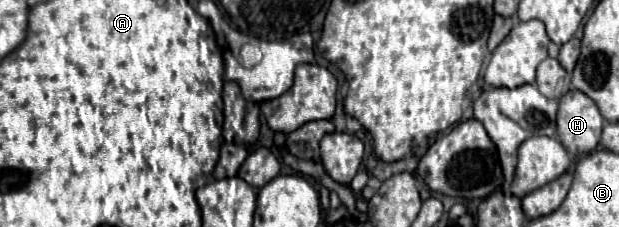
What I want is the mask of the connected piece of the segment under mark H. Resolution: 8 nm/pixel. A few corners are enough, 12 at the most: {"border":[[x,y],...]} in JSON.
{"border":[[579,90],[559,100],[557,138],[573,156],[597,148],[603,116]]}

